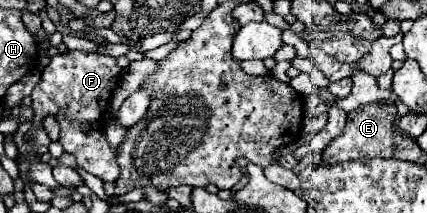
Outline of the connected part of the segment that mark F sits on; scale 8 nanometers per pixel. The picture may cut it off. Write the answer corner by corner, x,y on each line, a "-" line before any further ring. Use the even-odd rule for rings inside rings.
66,51
52,57
48,67
42,71
40,83
32,91
32,109
36,113
50,113
50,107
74,107
74,115
54,115
60,125
58,143
66,153
78,159
78,165
88,173
104,179
116,181
120,167
116,163
116,149
110,147
106,133
102,131
102,115
108,109
108,101
118,87
122,77
122,67
116,59
102,53
86,51

